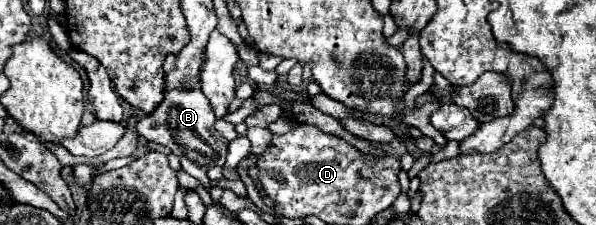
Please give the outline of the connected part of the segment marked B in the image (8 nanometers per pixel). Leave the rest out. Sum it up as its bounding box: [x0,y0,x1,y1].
[136,84,228,182]

